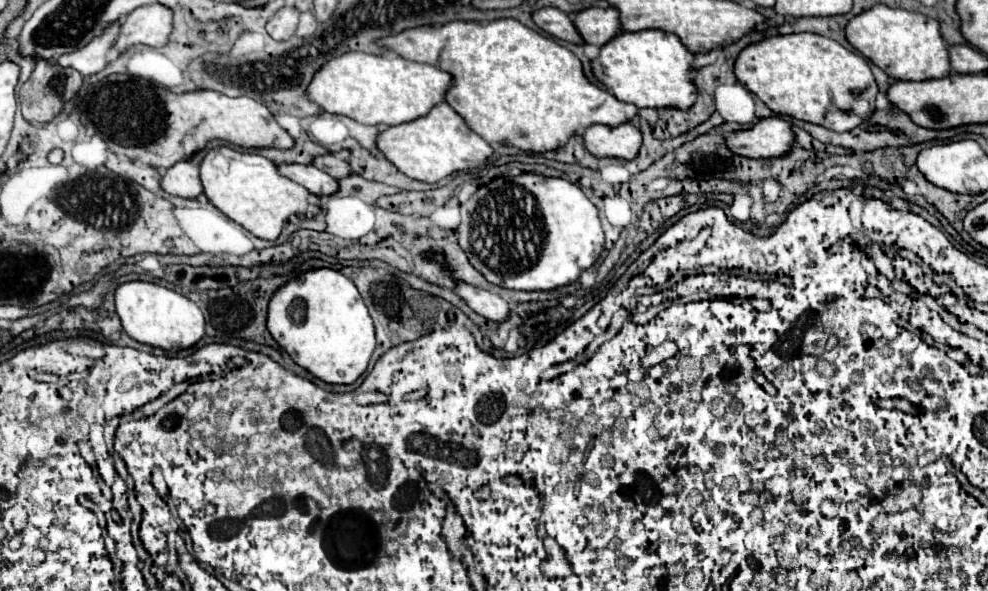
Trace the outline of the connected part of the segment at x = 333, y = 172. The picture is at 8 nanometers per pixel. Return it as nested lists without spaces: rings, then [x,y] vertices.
[[[325,154],[325,156],[315,156],[311,162],[315,168],[321,168],[323,172],[327,172],[333,178],[345,178],[351,174],[351,168],[345,160],[339,160],[335,154]]]

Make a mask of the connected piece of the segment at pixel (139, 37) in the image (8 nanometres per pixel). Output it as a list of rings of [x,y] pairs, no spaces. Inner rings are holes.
[[[147,4],[135,8],[131,14],[121,20],[121,32],[115,42],[119,50],[125,50],[133,44],[165,46],[173,30],[173,10],[165,4]]]

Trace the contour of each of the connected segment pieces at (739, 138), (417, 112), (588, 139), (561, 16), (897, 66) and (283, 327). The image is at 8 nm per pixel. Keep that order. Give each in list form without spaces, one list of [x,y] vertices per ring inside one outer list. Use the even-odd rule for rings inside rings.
[[[779,116],[761,118],[751,128],[733,130],[725,136],[725,146],[745,158],[775,158],[793,148],[791,124]]]
[[[345,52],[337,58],[327,60],[323,66],[319,66],[305,90],[307,98],[315,104],[319,104],[329,114],[341,114],[361,124],[373,124],[373,126],[395,126],[403,122],[411,122],[419,116],[425,116],[435,104],[445,100],[445,90],[451,82],[451,76],[443,70],[437,70],[429,64],[419,64],[405,60],[401,56],[393,54],[365,54],[365,52]]]
[[[625,122],[619,126],[593,124],[583,134],[585,146],[593,156],[613,156],[631,160],[637,156],[641,146],[641,132],[635,124]]]
[[[541,8],[535,10],[531,14],[533,22],[547,34],[559,38],[559,40],[567,40],[567,42],[575,42],[575,44],[583,44],[581,36],[577,34],[569,14],[557,10],[557,8]]]
[[[875,4],[847,22],[845,36],[857,52],[895,80],[931,80],[951,74],[947,42],[939,34],[939,22],[919,12]]]
[[[333,268],[307,270],[277,288],[269,300],[267,328],[295,364],[329,384],[355,382],[367,370],[375,350],[373,320],[359,290]]]

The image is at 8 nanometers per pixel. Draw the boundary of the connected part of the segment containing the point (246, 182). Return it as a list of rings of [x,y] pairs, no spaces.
[[[211,148],[199,164],[199,180],[203,184],[207,200],[217,210],[263,240],[277,240],[283,222],[291,216],[305,214],[309,208],[309,192],[303,186],[281,176],[271,160],[265,160],[263,156],[251,152],[241,152],[237,148]]]

